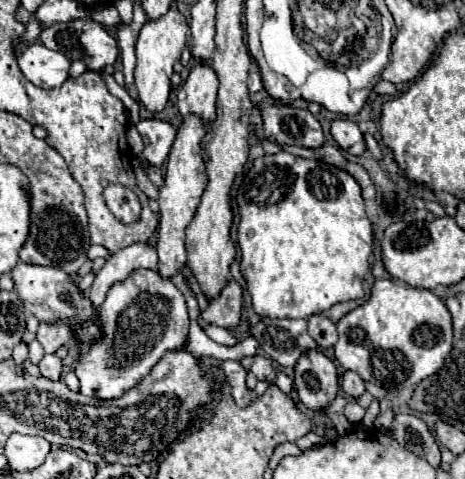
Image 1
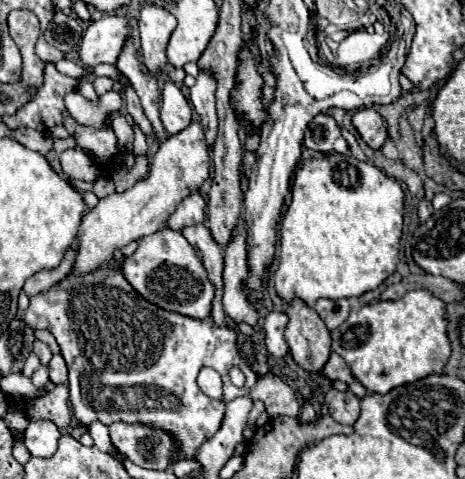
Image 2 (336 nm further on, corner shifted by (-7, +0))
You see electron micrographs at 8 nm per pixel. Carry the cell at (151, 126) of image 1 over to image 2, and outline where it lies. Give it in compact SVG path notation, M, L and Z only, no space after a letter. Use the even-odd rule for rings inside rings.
M166 81L164 89L162 89L160 119L162 119L162 125L168 135L180 133L192 121L192 109L190 109L186 97L180 93L180 89L172 81Z

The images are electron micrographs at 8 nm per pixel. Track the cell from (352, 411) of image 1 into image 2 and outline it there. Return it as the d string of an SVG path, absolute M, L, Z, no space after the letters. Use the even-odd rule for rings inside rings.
M330 389L326 393L326 407L328 413L342 425L354 425L360 415L360 399L352 391L338 391Z

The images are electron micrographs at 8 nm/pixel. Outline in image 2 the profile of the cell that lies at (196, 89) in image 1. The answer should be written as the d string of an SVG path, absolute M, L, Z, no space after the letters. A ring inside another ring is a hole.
M192 121L184 131L170 135L166 141L160 143L156 151L148 177L136 183L132 189L124 193L112 193L98 201L98 205L82 217L82 237L78 239L78 257L74 263L72 273L84 275L94 271L100 265L106 265L112 259L114 249L122 249L124 245L152 235L164 227L164 221L170 213L176 211L178 203L200 189L200 185L210 175L210 147L204 141L204 127L200 121Z

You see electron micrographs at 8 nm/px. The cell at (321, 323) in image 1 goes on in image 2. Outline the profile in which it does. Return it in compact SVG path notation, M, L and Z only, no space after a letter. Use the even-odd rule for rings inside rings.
M320 299L314 305L314 311L320 315L320 319L326 323L326 327L330 331L334 331L348 319L350 305L348 305L348 299L334 299L334 301Z

